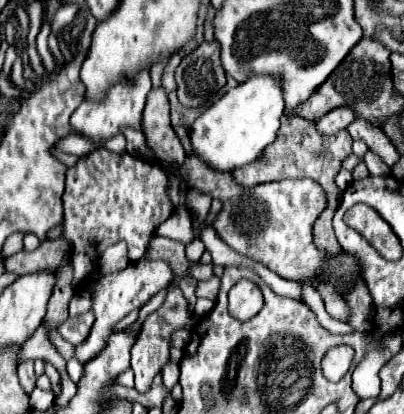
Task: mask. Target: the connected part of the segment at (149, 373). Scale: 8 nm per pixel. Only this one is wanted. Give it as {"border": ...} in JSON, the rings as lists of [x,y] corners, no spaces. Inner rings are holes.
{"border":[[[170,287],[166,294],[166,299],[162,303],[162,307],[152,313],[150,317],[146,317],[146,321],[142,323],[142,329],[138,333],[138,341],[132,347],[132,371],[136,377],[136,391],[146,393],[152,385],[152,379],[162,371],[162,367],[170,361],[170,333],[180,329],[180,327],[192,327],[192,315],[186,311],[186,301],[182,297],[182,291],[178,287]]]}

